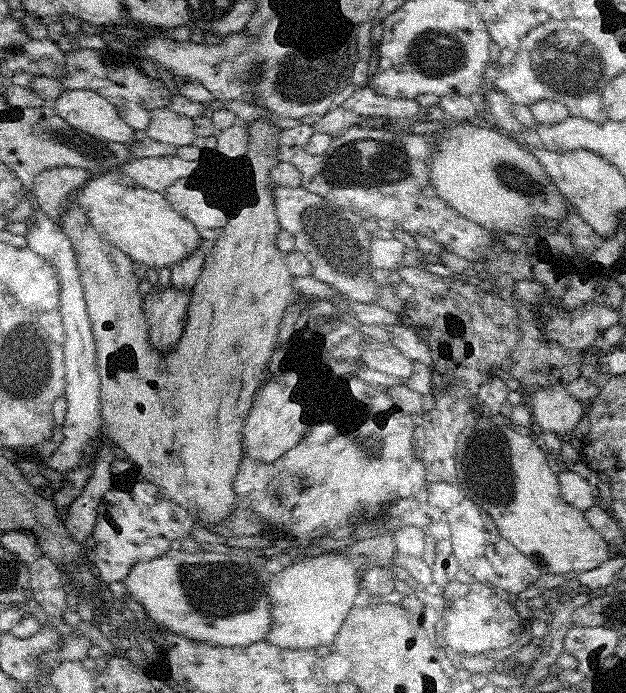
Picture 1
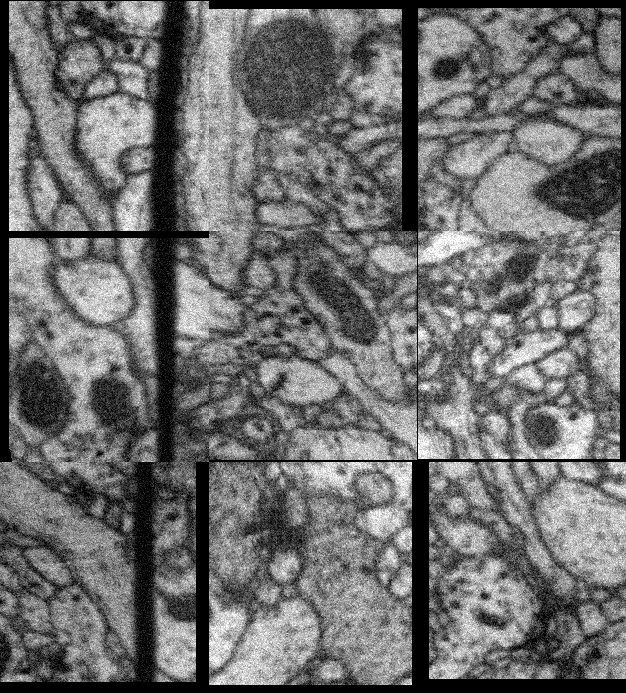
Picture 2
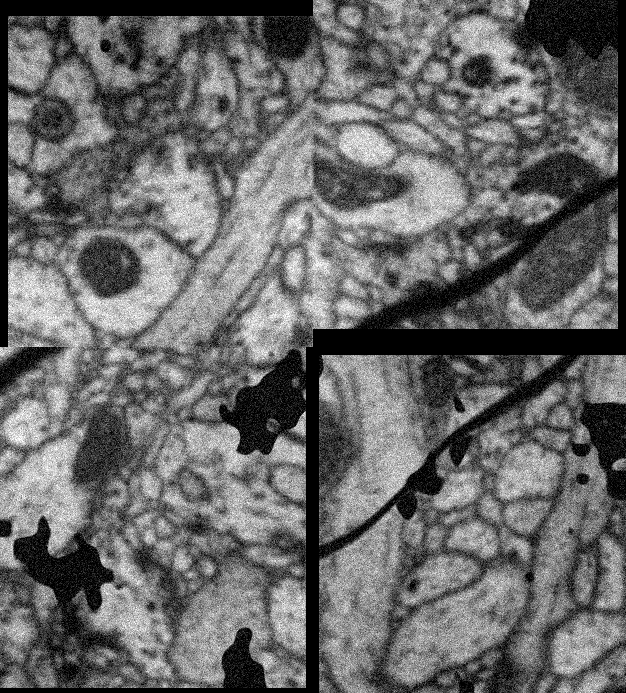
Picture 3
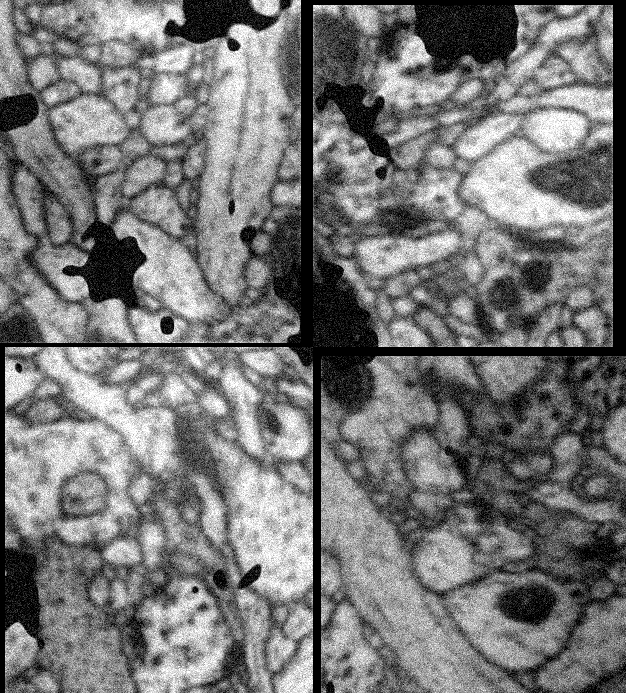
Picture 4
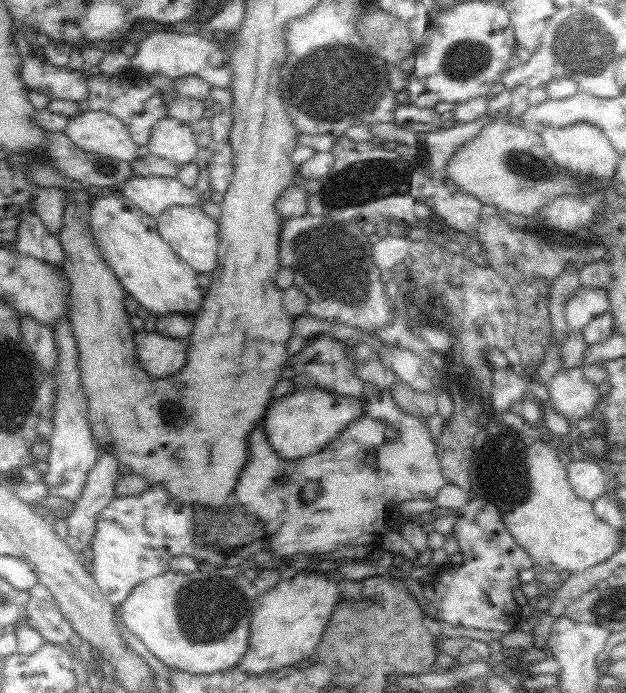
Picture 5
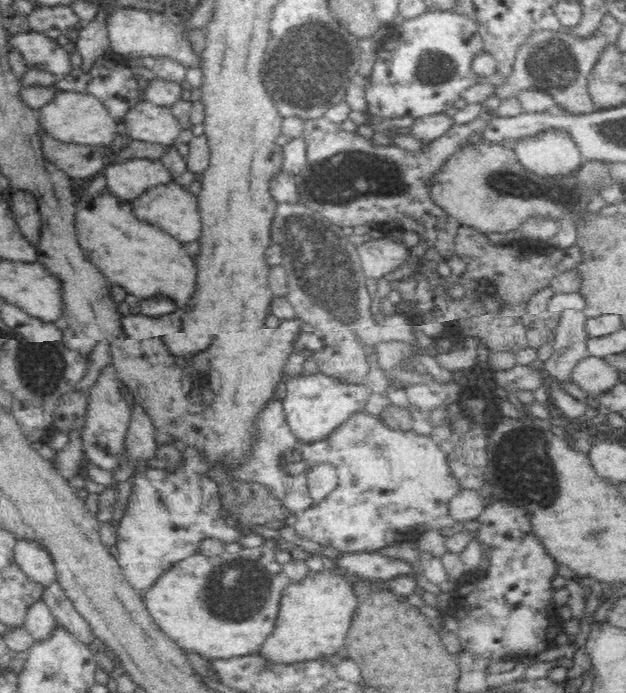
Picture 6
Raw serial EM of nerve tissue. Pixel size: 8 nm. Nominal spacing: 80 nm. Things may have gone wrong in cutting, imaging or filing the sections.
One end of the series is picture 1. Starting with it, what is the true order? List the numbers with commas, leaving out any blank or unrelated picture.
1, 5, 6, 3, 4, 2

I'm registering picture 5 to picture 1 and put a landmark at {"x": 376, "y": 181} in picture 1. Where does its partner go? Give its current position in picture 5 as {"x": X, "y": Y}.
{"x": 381, "y": 195}

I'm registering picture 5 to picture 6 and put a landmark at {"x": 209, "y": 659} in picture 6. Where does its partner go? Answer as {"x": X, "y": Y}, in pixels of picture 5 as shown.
{"x": 181, "y": 678}

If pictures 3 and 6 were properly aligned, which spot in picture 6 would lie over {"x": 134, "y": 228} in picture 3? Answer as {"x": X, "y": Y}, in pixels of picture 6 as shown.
{"x": 208, "y": 559}

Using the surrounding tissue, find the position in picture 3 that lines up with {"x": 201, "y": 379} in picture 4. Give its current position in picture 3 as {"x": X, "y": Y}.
{"x": 96, "y": 378}

